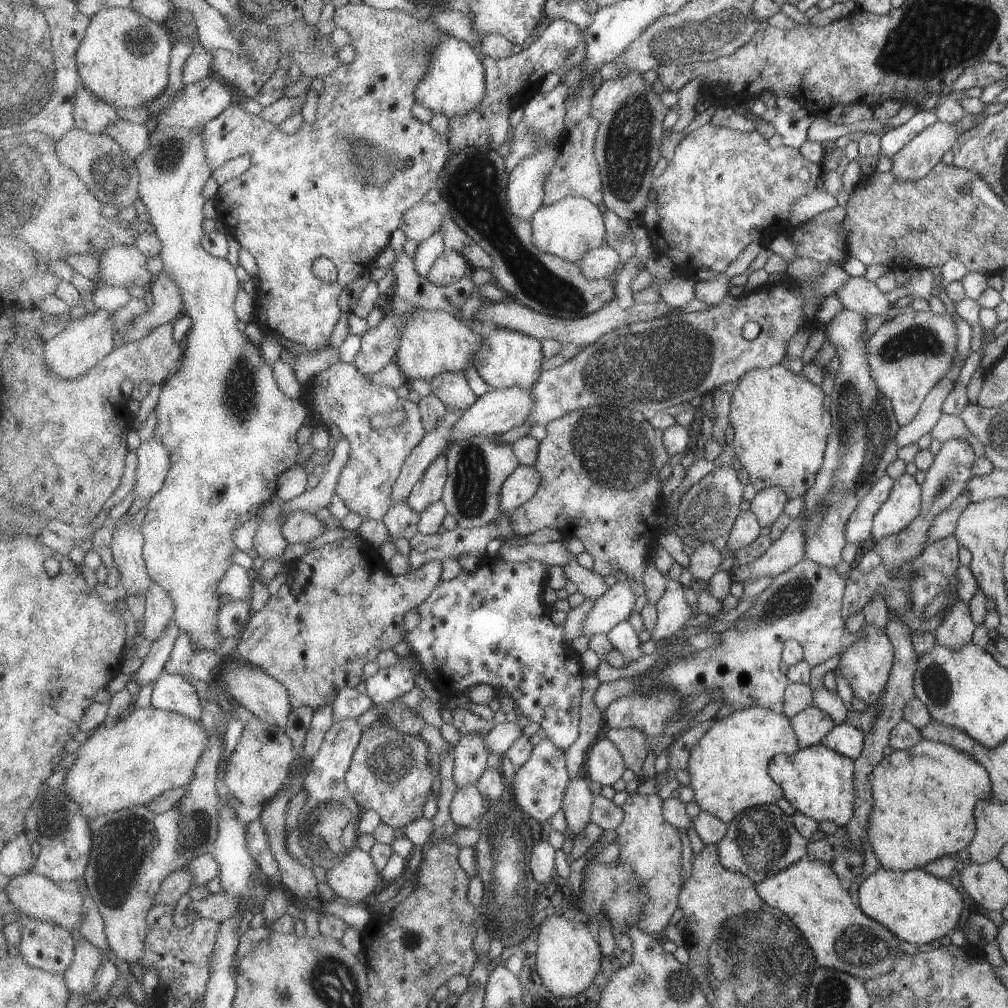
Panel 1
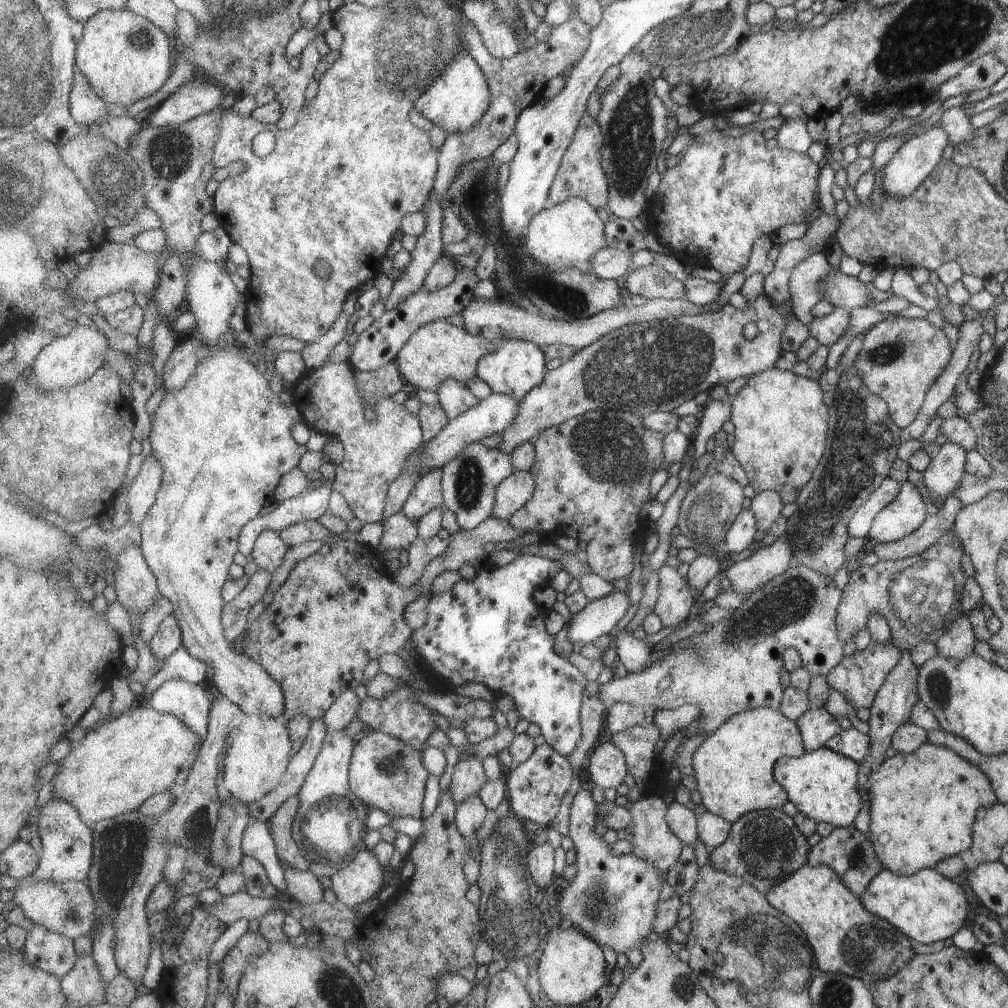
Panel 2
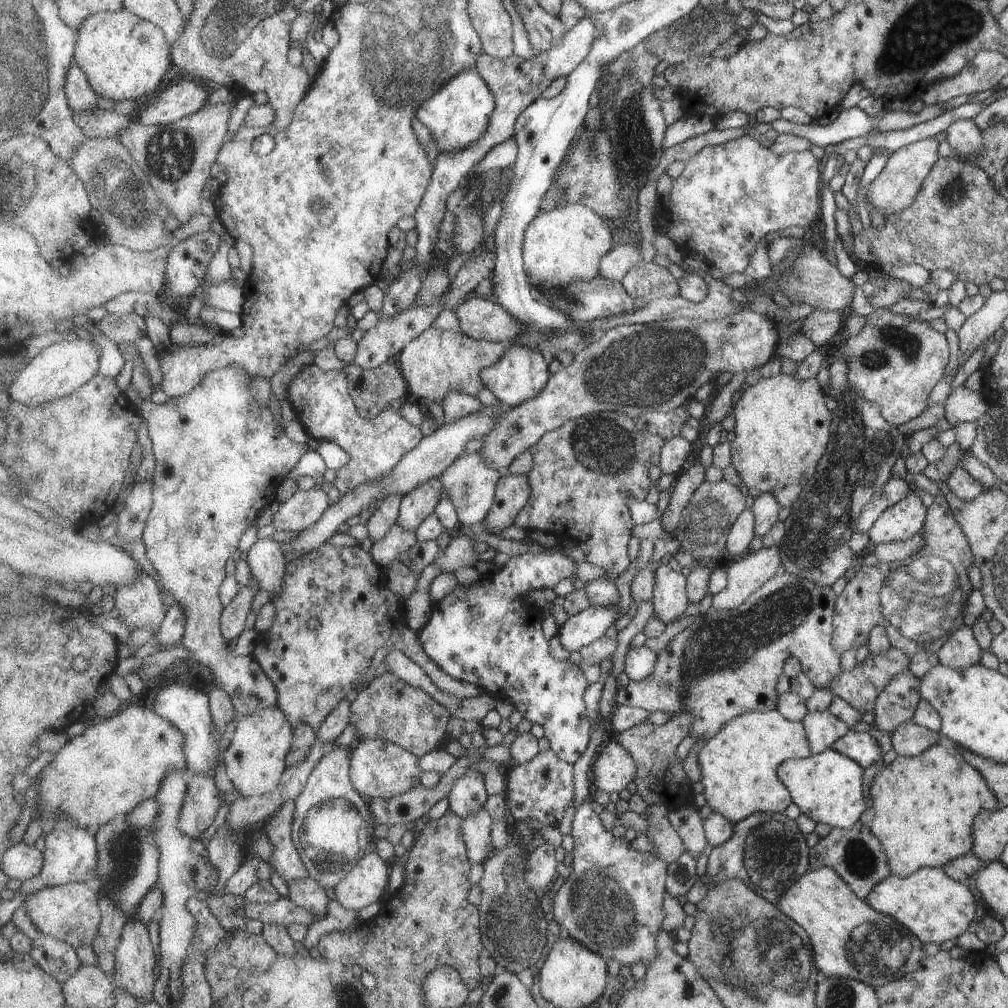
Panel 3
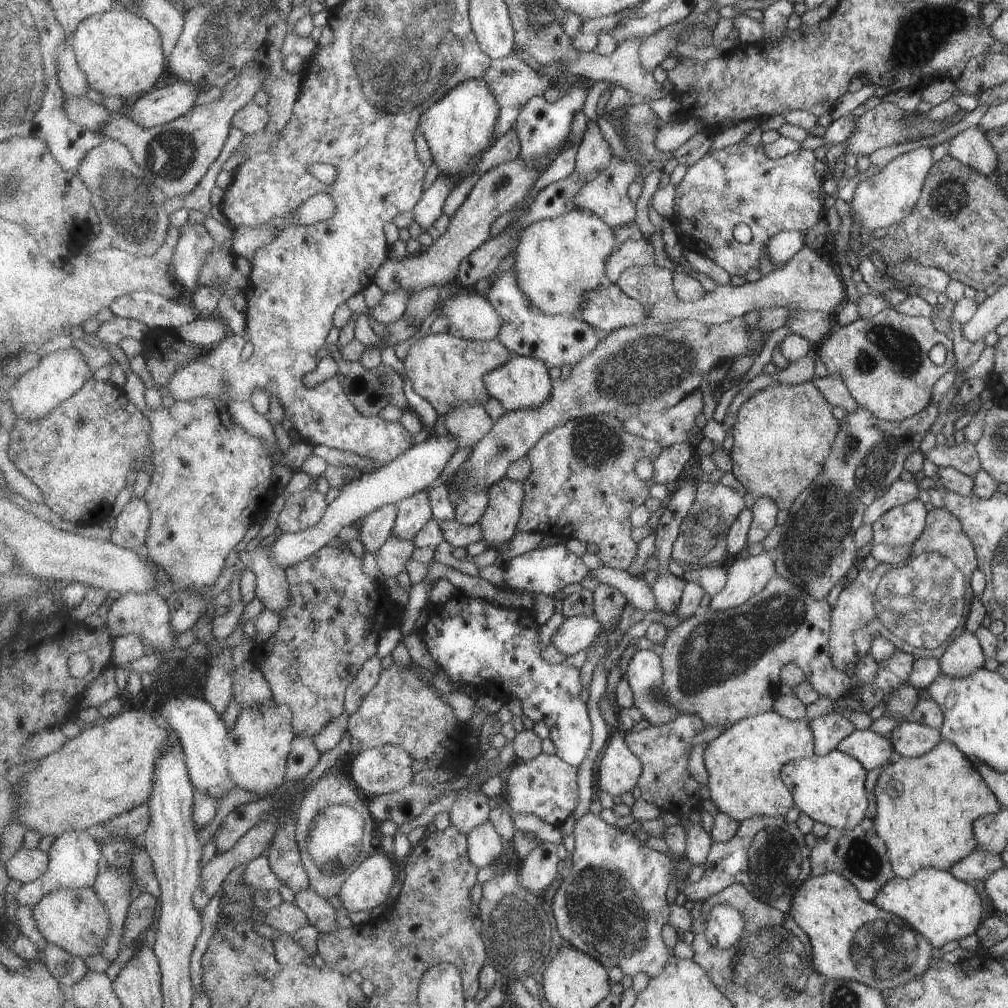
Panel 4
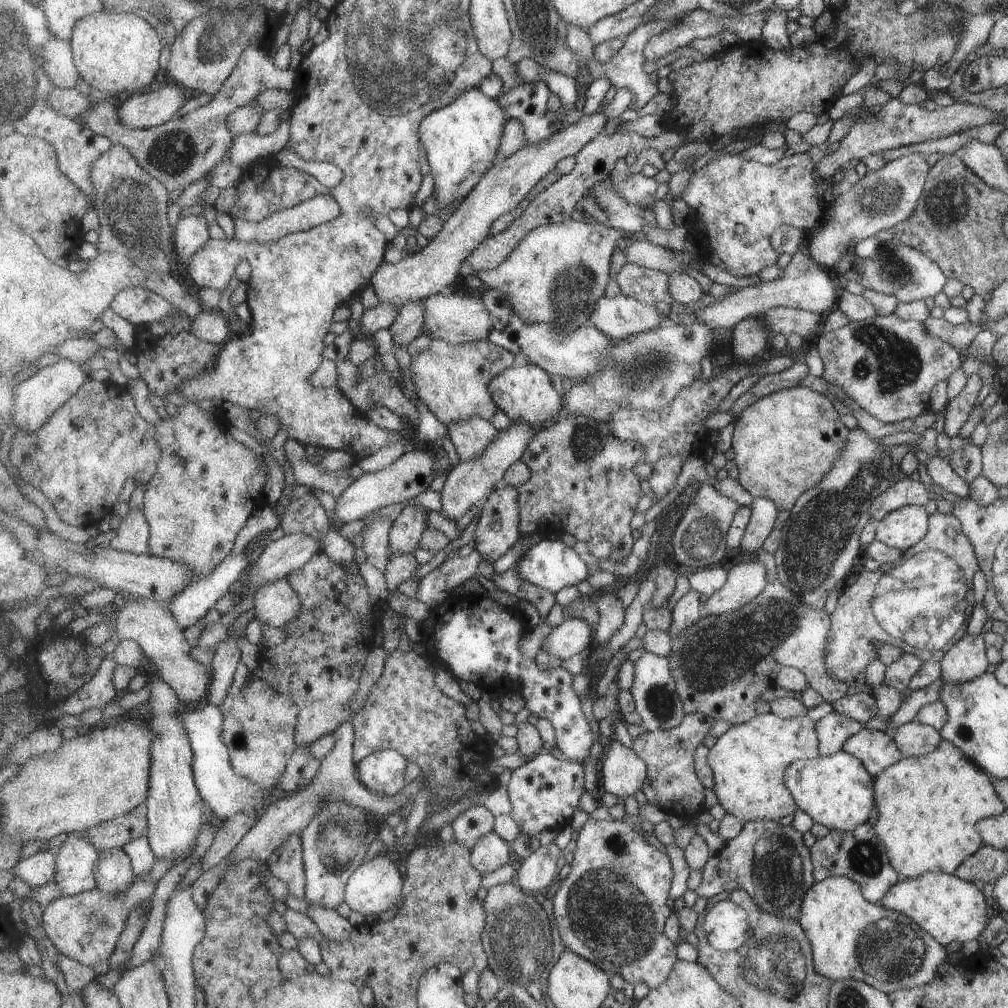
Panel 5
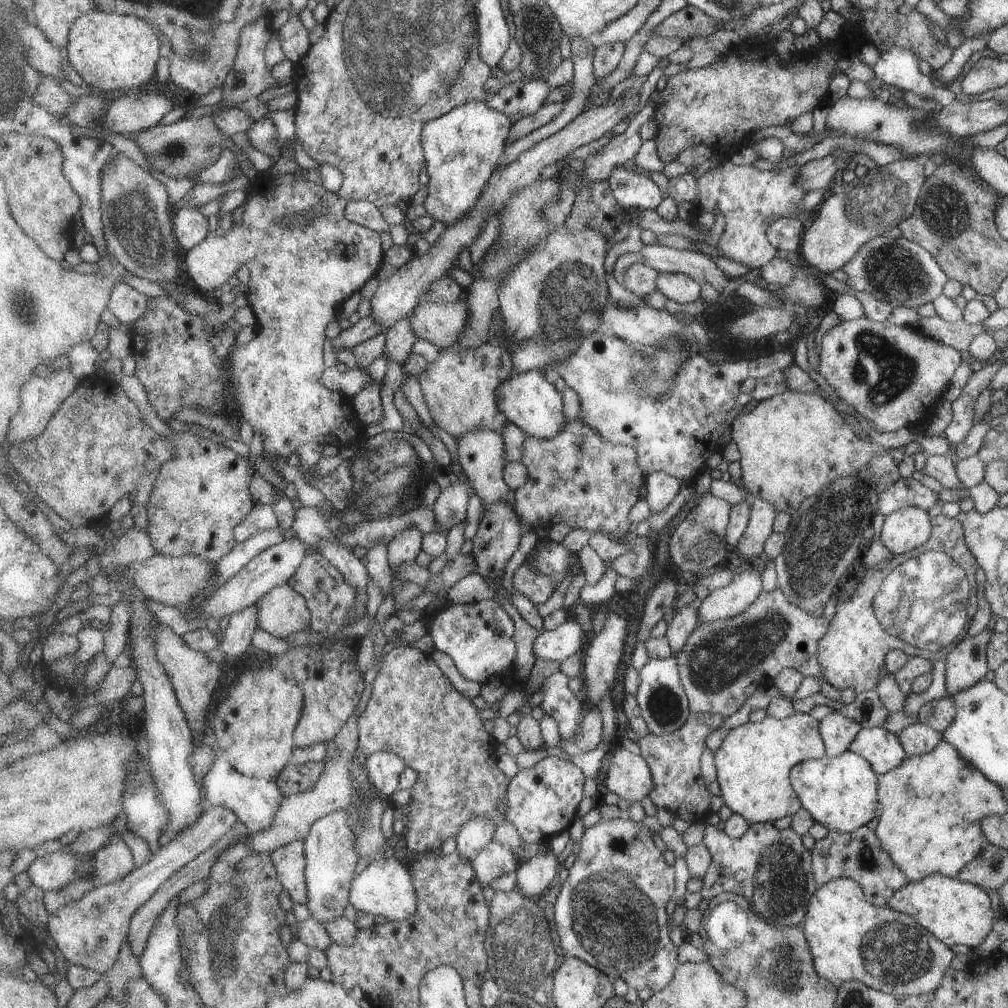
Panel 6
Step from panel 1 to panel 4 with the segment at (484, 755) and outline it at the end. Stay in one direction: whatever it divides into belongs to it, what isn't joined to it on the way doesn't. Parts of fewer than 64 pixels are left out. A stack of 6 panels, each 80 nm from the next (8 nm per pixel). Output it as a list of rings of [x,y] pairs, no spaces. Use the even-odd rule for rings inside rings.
[[[480,790],[477,793],[464,793],[453,802],[449,812],[451,824],[456,825],[462,833],[469,836],[470,832],[479,825],[490,820],[488,796]]]

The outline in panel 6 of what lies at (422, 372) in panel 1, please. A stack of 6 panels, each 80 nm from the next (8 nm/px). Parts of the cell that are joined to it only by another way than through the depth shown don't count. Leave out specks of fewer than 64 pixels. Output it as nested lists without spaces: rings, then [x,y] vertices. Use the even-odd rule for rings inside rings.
[[[486,343],[465,350],[456,345],[441,348],[437,358],[427,364],[427,370],[417,379],[434,423],[459,440],[481,428],[503,433],[508,417],[499,408],[496,391],[513,374],[517,374],[513,354],[506,348]]]

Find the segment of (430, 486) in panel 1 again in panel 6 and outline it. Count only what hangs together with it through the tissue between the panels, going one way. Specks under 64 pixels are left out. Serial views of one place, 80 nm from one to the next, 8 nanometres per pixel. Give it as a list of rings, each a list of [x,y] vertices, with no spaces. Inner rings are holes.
[[[411,526],[397,534],[389,546],[389,562],[393,572],[399,572],[399,568],[405,562],[416,562],[421,555],[424,533],[417,526]]]

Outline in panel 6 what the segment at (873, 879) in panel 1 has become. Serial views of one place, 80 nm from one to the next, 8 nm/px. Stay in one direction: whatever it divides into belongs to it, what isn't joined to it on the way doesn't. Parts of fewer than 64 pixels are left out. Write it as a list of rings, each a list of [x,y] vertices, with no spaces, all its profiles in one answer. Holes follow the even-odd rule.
[[[934,873],[916,882],[908,882],[897,891],[885,907],[904,913],[925,928],[943,944],[961,944],[973,950],[992,931],[993,914],[989,908],[989,896],[979,886]]]

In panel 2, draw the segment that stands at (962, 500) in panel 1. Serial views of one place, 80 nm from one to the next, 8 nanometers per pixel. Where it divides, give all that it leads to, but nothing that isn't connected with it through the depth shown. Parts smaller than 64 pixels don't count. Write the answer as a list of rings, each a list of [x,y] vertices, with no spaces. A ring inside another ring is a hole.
[[[955,495],[945,498],[938,508],[928,512],[927,518],[917,530],[896,541],[877,543],[874,546],[874,554],[878,559],[892,561],[919,554],[922,550],[931,546],[938,536],[952,528],[955,513],[961,507],[962,504],[956,499]]]

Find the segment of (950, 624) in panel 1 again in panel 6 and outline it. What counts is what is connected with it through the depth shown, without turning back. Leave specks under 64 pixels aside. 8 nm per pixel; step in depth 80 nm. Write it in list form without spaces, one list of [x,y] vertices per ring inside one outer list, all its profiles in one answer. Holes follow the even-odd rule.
[[[983,630],[976,636],[963,638],[947,652],[943,660],[947,695],[973,687],[984,678],[988,670],[988,643],[989,632]]]

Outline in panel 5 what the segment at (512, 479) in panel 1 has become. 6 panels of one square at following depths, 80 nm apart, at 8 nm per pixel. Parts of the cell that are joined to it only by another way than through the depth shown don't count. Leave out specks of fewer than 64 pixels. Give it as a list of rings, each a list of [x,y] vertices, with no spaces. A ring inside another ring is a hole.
[[[507,484],[496,487],[482,503],[482,512],[476,526],[476,535],[472,544],[481,552],[483,560],[490,563],[497,562],[503,554],[507,554],[517,540],[521,538],[520,530],[521,504],[519,504],[519,490],[517,487]]]

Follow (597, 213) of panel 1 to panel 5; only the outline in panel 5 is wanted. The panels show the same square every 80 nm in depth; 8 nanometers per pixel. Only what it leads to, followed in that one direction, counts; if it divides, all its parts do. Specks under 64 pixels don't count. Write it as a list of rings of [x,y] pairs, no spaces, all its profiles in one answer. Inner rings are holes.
[[[569,218],[565,222],[555,222],[539,226],[523,238],[519,247],[497,269],[483,270],[476,274],[484,289],[498,289],[511,298],[515,314],[519,314],[527,324],[535,322],[549,322],[555,324],[559,330],[565,328],[567,332],[575,332],[583,324],[589,324],[589,318],[597,307],[597,302],[605,296],[605,288],[611,277],[611,264],[615,254],[617,242],[623,238],[623,231],[605,226],[599,222],[579,222]]]

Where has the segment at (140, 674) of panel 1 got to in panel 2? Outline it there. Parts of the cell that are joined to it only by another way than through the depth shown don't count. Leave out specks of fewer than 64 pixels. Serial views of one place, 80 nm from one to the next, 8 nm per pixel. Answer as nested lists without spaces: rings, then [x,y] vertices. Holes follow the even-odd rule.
[[[174,612],[165,617],[158,633],[150,642],[152,654],[159,660],[167,660],[183,642],[181,625]]]

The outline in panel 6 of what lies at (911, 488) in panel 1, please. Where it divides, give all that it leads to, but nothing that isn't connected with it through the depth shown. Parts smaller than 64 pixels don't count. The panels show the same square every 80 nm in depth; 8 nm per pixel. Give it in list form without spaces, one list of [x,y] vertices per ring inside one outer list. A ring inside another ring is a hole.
[[[913,506],[902,507],[885,516],[879,541],[893,555],[912,551],[929,539],[932,524],[927,511]]]

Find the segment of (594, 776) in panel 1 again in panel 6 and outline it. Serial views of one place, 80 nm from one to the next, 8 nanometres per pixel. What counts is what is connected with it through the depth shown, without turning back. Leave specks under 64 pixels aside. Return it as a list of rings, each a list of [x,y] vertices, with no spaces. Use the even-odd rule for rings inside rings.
[[[619,745],[611,754],[605,778],[608,791],[628,803],[643,800],[655,788],[653,774],[647,760]]]

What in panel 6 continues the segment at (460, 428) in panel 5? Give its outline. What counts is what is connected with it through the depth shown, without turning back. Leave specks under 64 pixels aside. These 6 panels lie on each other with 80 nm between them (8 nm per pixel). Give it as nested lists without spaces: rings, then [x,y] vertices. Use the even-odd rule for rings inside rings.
[[[481,428],[481,430],[473,430],[473,432],[465,434],[465,436],[461,436],[459,440],[456,440],[456,444],[458,456],[460,457],[459,462],[464,473],[471,478],[482,505],[485,507],[487,504],[495,504],[495,502],[507,500],[509,504],[513,504],[513,508],[516,508],[516,492],[509,488],[504,480],[507,455],[502,434],[495,432],[495,430],[489,430],[489,428]]]

